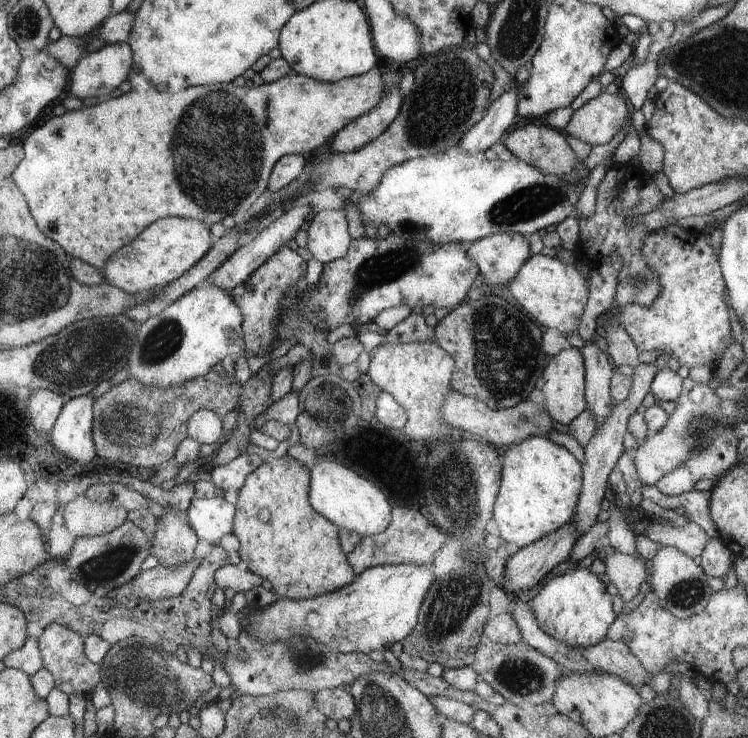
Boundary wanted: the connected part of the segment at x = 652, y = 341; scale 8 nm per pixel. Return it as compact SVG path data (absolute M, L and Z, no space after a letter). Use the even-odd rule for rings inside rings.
M651 231L644 238L644 258L647 258L650 270L658 276L660 294L652 302L652 306L642 306L638 302L626 304L626 306L613 306L605 314L597 318L598 326L606 328L610 322L618 322L628 336L632 338L637 351L642 353L647 351L655 355L668 353L670 358L676 358L680 366L694 368L699 365L706 365L711 368L717 366L722 356L724 356L726 346L732 342L730 340L730 318L728 318L728 308L724 304L724 280L720 272L719 256L710 250L710 240L708 236L694 238L692 234L664 234L664 232Z

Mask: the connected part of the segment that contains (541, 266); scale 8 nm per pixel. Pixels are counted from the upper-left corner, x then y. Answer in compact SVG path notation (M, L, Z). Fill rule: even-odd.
M542 253L533 255L532 258L523 264L523 268L516 274L516 278L512 282L508 282L507 288L510 290L510 294L516 298L518 307L530 318L535 318L536 322L540 323L540 326L545 326L548 329L556 329L562 336L568 338L576 333L576 328L580 324L580 318L584 314L584 308L586 308L586 298L588 298L588 286L590 286L590 278L588 278L588 284L584 280L581 272L578 272L578 267L575 263L572 265L562 264L562 261L558 260L558 257L544 256Z

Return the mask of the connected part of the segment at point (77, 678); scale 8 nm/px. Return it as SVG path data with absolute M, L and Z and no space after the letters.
M59 624L48 625L37 638L40 644L40 654L43 658L43 668L49 670L55 678L55 686L68 696L74 692L90 692L102 682L103 670L100 664L90 662L86 653L86 639L77 631Z

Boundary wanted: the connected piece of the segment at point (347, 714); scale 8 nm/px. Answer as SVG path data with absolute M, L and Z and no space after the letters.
M343 687L319 690L315 694L316 706L326 718L333 718L336 721L346 718L355 721L356 700Z

